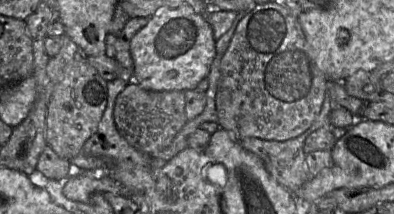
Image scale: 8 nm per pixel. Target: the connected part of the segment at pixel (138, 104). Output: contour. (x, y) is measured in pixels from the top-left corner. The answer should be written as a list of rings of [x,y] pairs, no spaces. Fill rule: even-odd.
[[[130,80],[116,98],[113,117],[119,133],[128,143],[143,153],[154,155],[173,142],[187,121],[184,91],[152,91]]]

